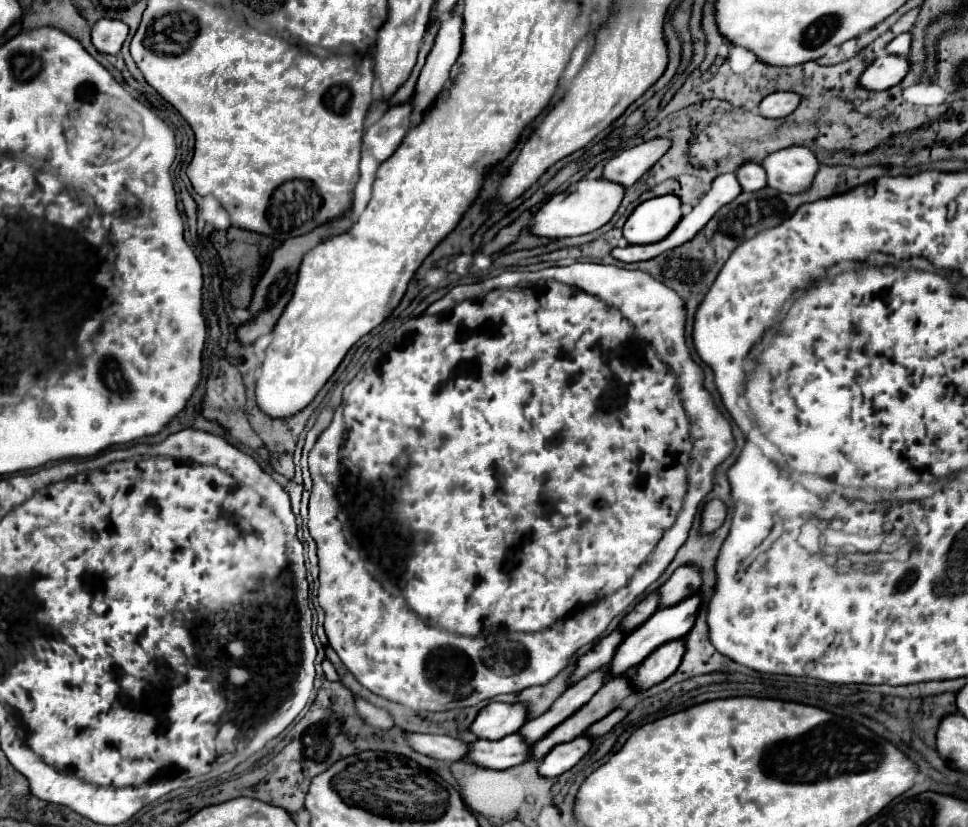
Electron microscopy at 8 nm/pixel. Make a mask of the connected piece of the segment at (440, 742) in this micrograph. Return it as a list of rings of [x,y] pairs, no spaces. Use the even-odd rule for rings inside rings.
[[[406,734],[406,742],[412,750],[436,758],[436,760],[462,760],[466,756],[468,746],[450,736],[434,736],[434,734]]]

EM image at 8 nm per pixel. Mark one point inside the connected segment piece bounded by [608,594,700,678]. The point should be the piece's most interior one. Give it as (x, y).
(663, 626)

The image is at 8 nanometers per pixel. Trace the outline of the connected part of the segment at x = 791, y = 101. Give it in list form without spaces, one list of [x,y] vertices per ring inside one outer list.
[[[774,92],[774,94],[768,94],[760,102],[758,112],[764,118],[784,118],[790,112],[794,112],[798,104],[800,104],[798,94],[794,94],[794,92]]]

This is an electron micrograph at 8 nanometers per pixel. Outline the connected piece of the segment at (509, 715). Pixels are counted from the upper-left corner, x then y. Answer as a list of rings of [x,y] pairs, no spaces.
[[[490,702],[484,706],[476,720],[470,726],[470,732],[478,738],[496,740],[504,738],[512,732],[518,732],[518,728],[526,722],[526,706],[524,704],[502,704],[502,702]]]

